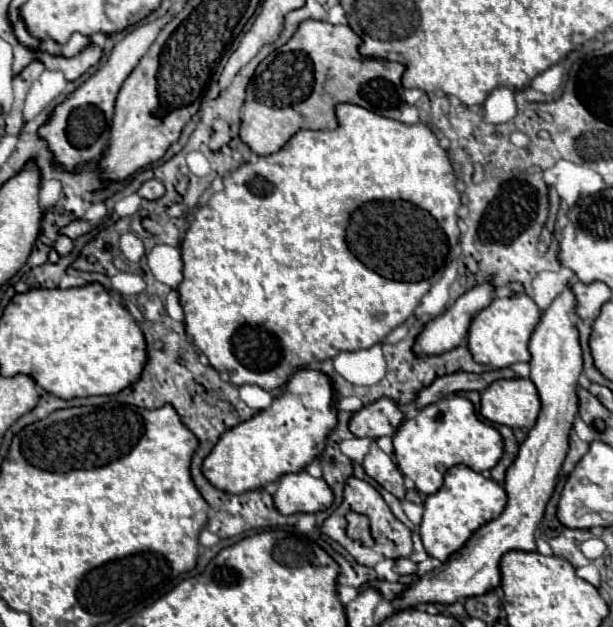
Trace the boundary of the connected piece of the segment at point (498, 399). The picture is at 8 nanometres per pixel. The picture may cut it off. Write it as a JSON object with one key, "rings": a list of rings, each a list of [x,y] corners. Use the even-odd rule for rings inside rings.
{"rings":[[[511,378],[493,382],[487,390],[481,392],[481,416],[493,424],[505,424],[509,428],[531,428],[537,420],[541,402],[537,396],[537,388],[531,380]]]}

